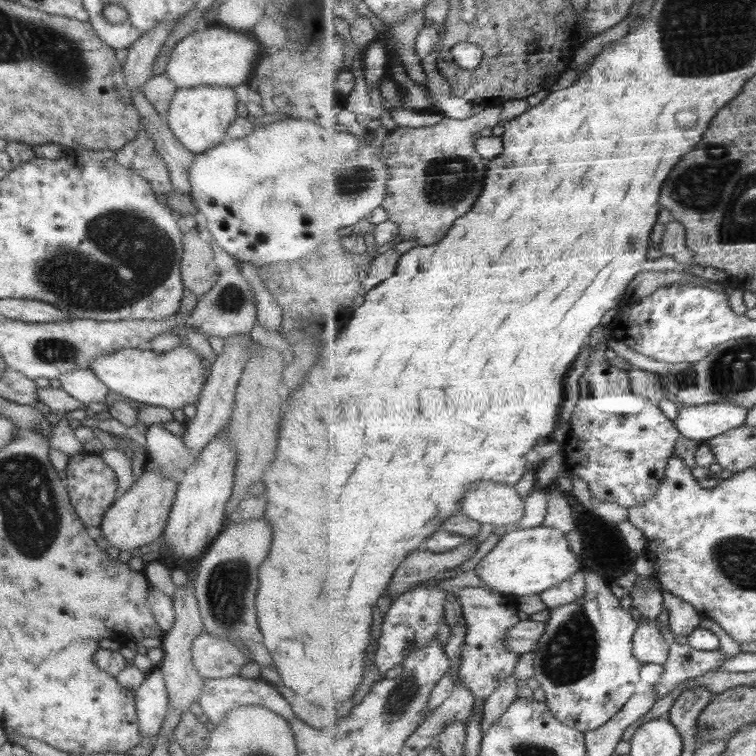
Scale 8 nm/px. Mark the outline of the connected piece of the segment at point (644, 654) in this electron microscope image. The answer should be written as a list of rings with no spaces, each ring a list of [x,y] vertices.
[[[655,621],[639,625],[633,638],[632,649],[642,665],[651,663],[665,665],[670,655],[670,645]]]

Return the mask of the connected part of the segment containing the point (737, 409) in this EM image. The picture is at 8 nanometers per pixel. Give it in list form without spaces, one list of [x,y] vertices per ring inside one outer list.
[[[675,402],[678,415],[674,418],[680,433],[698,444],[743,426],[749,408],[737,406],[732,402],[686,406]]]

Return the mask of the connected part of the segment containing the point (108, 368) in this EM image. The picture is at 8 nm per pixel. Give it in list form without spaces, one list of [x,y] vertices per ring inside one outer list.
[[[183,343],[169,351],[155,353],[151,348],[118,348],[109,355],[97,357],[90,365],[93,374],[110,390],[129,400],[172,411],[186,404],[196,404],[206,381],[206,370],[199,354]]]

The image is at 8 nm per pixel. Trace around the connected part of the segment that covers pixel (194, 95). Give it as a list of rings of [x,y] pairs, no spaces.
[[[231,86],[179,88],[169,102],[165,121],[181,146],[197,155],[219,144],[226,128],[237,117],[236,108],[237,96]]]

